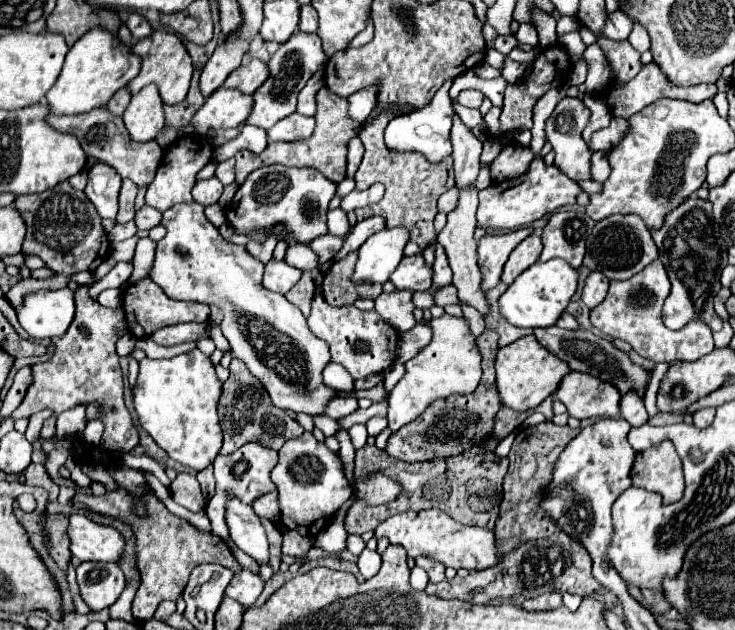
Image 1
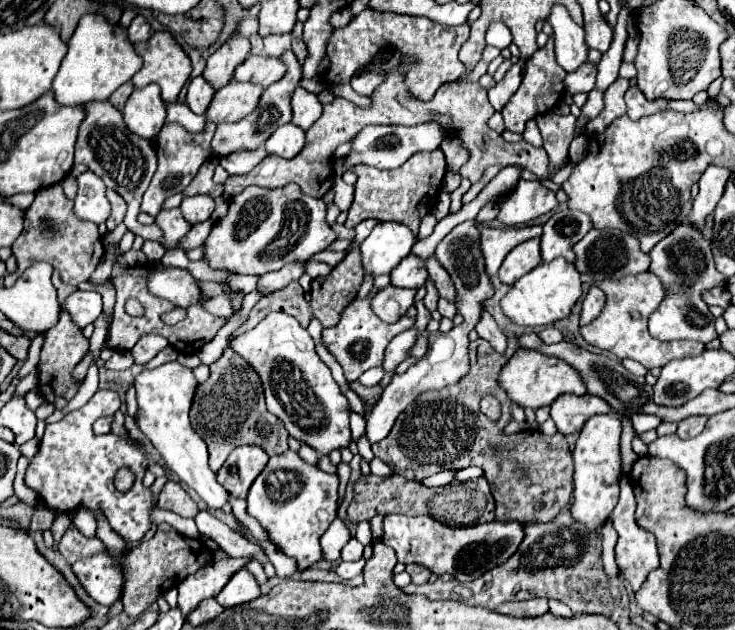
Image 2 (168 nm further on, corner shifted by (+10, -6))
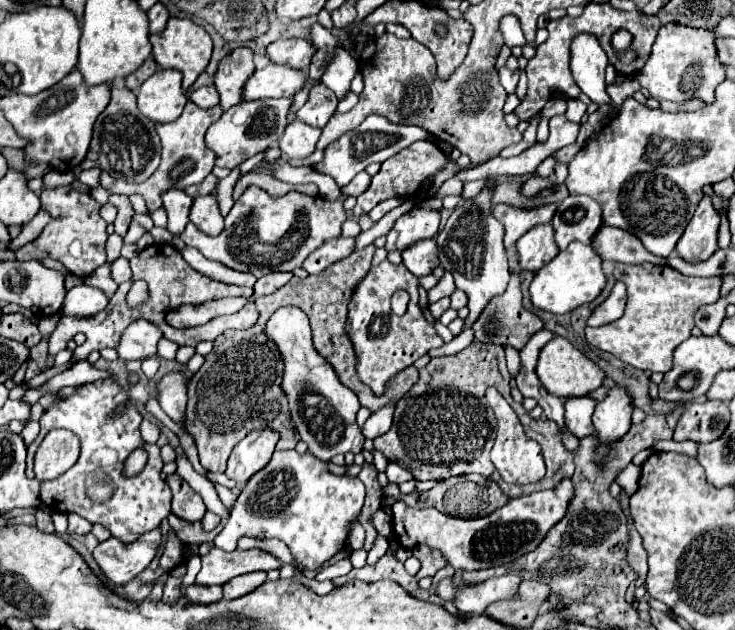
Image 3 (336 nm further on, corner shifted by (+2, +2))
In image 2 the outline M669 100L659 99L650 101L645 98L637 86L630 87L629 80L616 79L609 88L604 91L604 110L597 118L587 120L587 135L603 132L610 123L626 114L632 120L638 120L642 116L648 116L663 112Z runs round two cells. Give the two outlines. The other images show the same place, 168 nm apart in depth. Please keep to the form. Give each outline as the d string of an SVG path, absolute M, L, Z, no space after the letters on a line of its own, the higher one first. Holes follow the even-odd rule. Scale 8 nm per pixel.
M616 79L604 91L604 110L597 118L587 120L585 128L588 136L603 132L615 118L626 114L625 92L628 88L631 88L629 80Z
M632 86L625 92L626 115L632 120L638 120L642 116L657 114L665 111L668 101L665 99L647 100L637 86Z

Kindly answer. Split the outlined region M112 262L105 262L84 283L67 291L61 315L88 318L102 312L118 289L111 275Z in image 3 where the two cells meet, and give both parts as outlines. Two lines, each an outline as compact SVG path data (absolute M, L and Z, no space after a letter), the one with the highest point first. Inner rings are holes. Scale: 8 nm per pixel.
M105 262L105 264L102 264L102 266L96 268L96 270L94 270L90 276L87 276L84 281L84 283L88 284L89 286L102 290L102 292L104 292L106 297L109 299L113 298L114 294L116 294L119 285L116 284L112 278L111 266L112 262Z
M83 283L67 291L61 315L88 318L102 312L108 302L109 298L102 290Z

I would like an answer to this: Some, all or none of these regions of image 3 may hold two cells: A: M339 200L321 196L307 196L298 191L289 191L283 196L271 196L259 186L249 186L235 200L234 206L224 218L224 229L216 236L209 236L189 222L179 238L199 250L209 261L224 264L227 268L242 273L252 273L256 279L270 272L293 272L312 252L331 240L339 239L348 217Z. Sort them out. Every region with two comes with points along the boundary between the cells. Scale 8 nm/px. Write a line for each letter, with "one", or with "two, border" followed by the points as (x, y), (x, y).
A: one

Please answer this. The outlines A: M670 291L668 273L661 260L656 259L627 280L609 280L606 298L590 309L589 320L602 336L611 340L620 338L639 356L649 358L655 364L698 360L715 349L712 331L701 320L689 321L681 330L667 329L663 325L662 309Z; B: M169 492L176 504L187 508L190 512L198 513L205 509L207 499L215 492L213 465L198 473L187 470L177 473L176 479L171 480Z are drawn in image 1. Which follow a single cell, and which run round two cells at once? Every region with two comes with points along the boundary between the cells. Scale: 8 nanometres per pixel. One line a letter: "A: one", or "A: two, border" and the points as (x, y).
A: one
B: two, border (195, 473), (201, 492), (206, 499)

